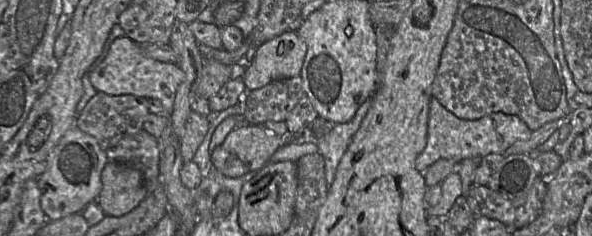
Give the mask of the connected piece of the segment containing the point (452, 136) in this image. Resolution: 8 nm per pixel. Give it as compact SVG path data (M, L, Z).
M432 97L426 146L416 158L415 168L424 173L433 163L442 158L460 163L464 159L483 158L491 153L503 154L516 141L527 140L531 134L532 131L516 115L495 112L477 120L461 119Z

